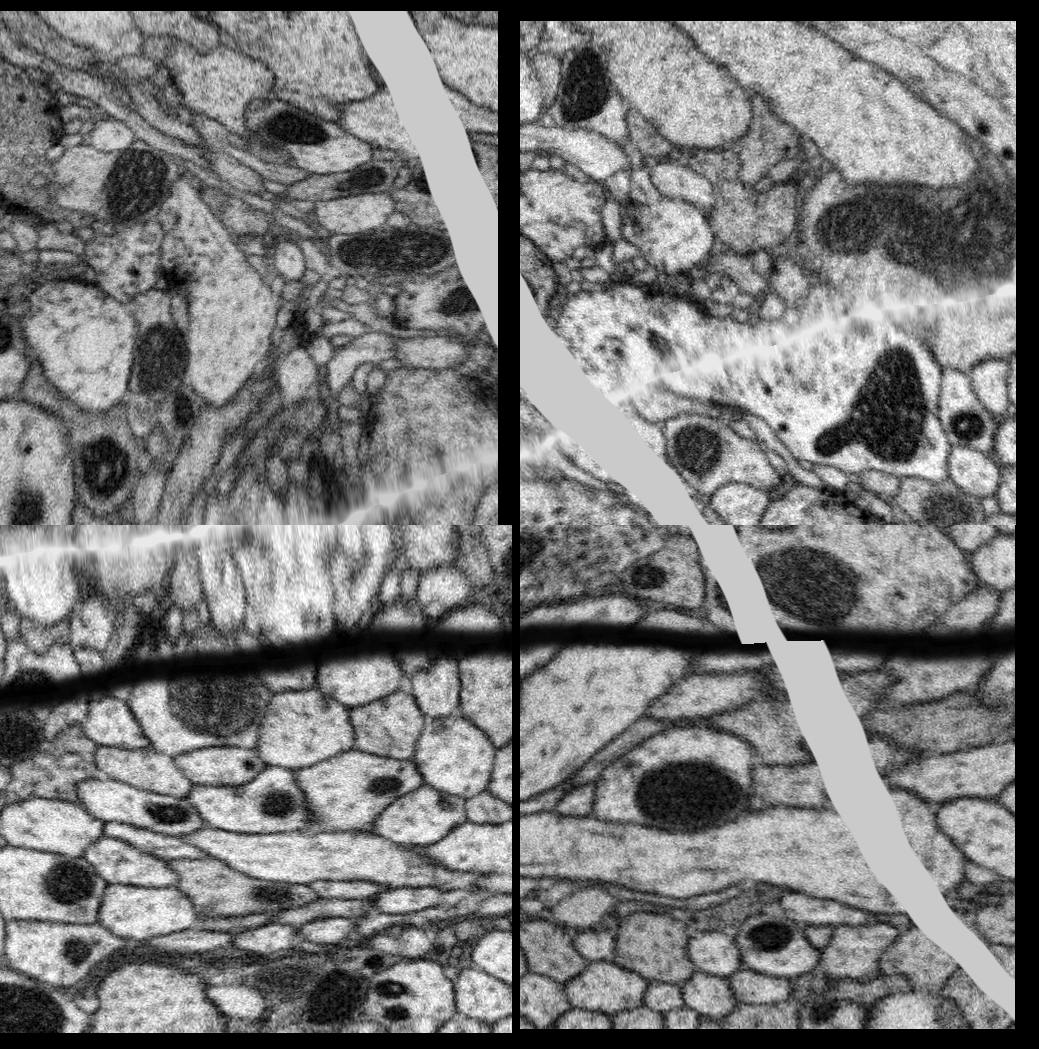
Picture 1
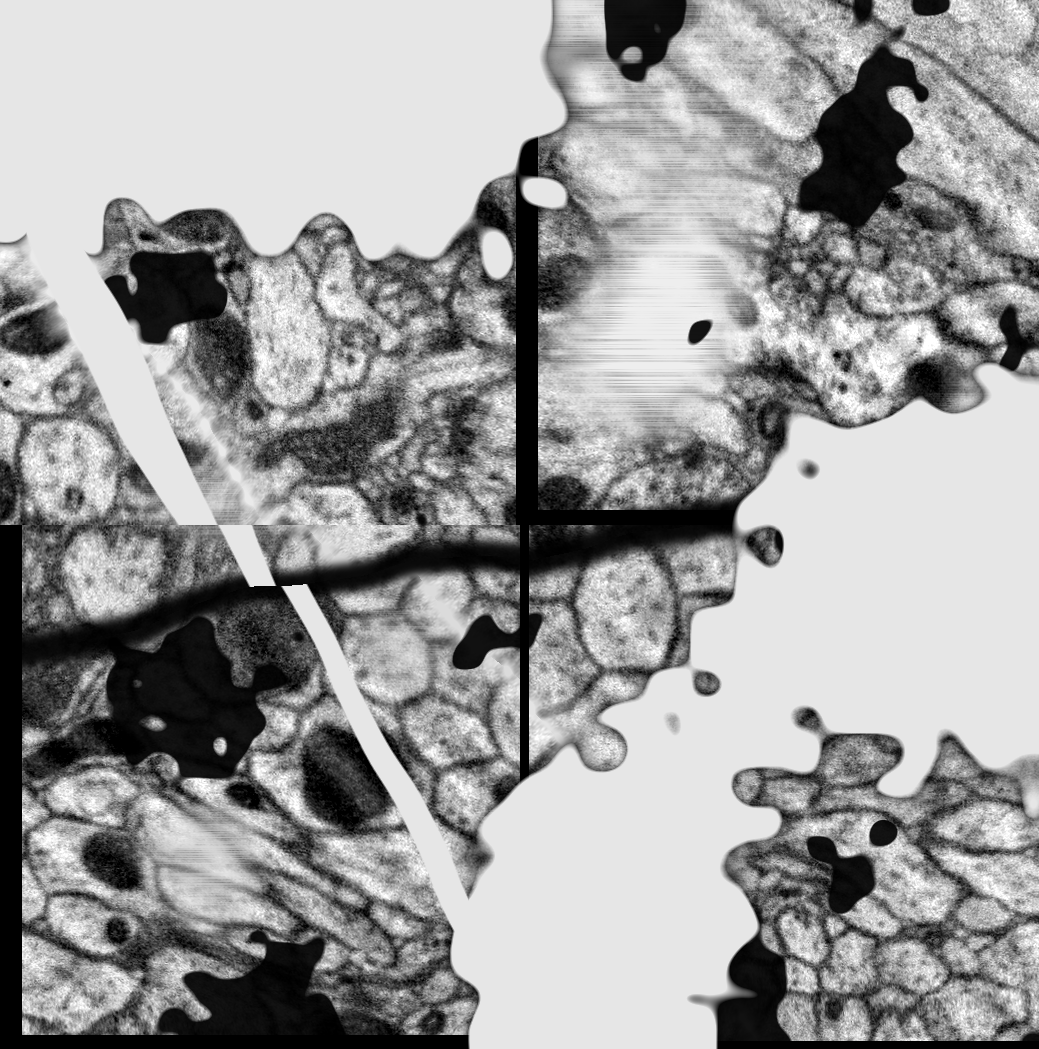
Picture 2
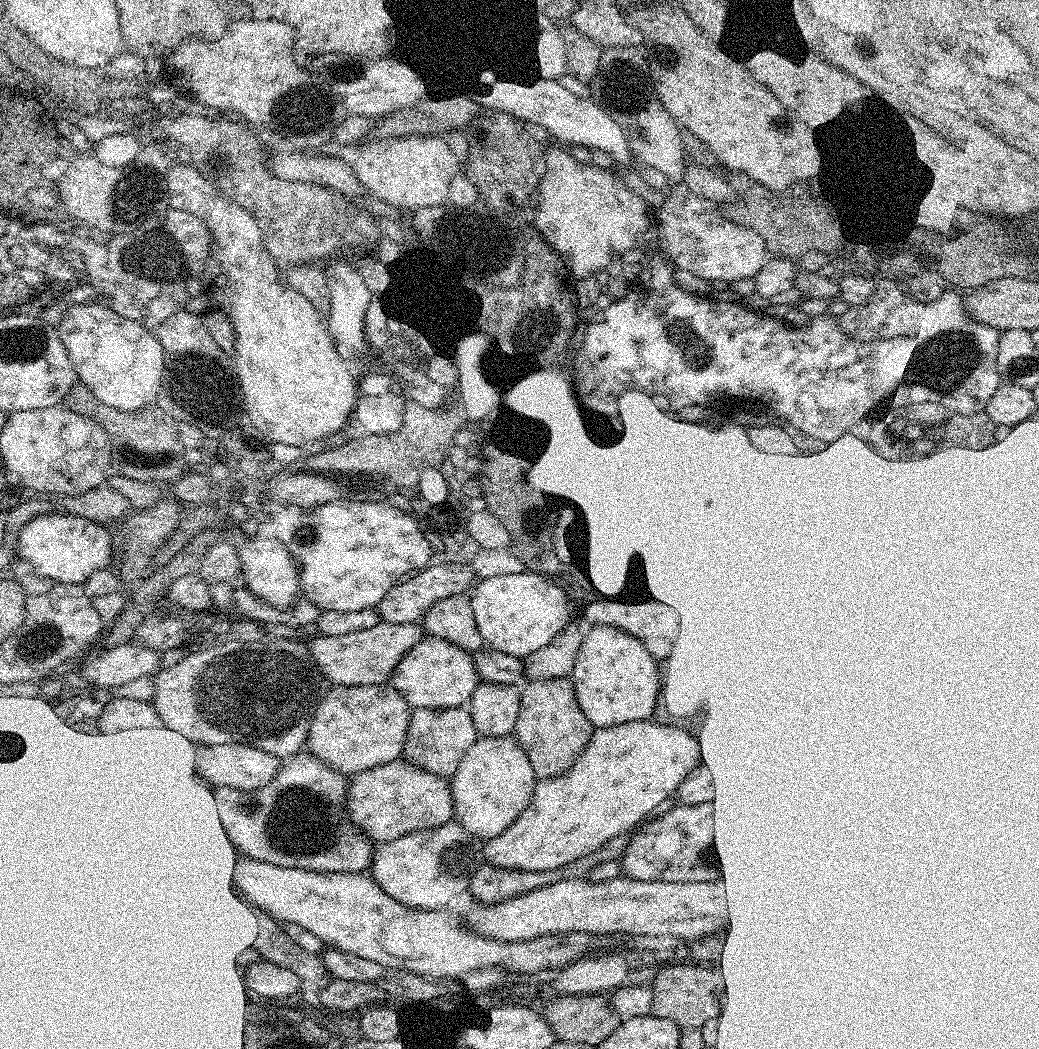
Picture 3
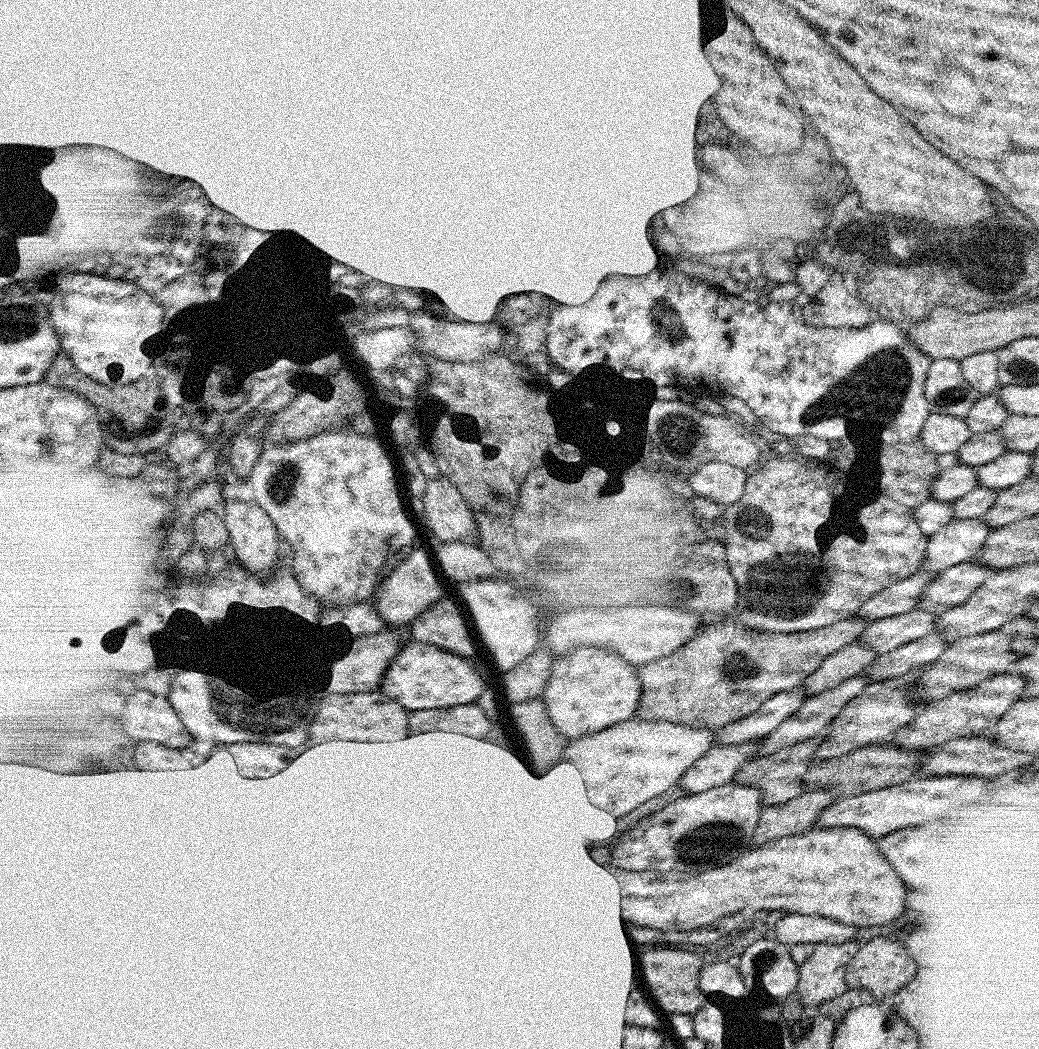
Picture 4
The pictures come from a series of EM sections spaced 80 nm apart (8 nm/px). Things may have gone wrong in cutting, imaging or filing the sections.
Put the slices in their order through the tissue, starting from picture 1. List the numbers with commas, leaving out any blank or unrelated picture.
1, 4, 3, 2

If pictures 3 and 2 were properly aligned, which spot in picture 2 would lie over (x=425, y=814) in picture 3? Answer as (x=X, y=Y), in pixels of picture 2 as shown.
(x=465, y=750)

